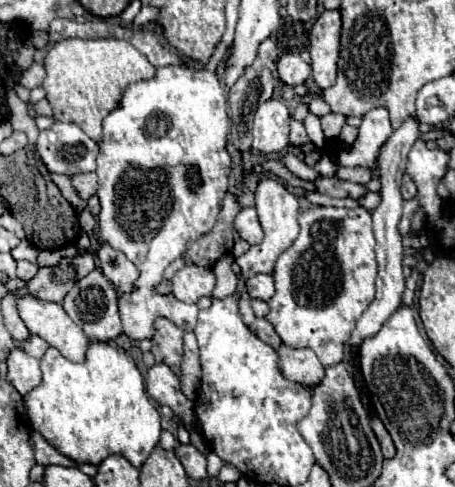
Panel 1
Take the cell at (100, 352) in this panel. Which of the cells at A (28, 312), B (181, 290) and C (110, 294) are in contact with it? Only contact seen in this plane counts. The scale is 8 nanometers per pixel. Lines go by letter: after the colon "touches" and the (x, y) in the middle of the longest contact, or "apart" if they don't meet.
A: touches (70, 359)
B: apart
C: touches (101, 341)

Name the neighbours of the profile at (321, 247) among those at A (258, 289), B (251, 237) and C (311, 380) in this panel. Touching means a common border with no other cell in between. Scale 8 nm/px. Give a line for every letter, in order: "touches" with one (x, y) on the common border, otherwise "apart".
A: touches (274, 287)
B: apart
C: touches (304, 347)

